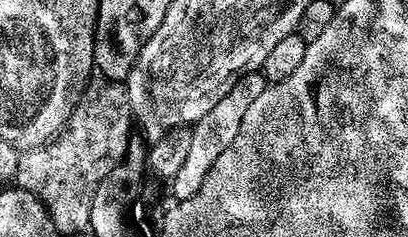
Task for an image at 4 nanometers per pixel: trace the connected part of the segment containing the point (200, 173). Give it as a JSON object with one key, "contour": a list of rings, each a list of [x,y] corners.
{"contour":[[[261,71],[244,75],[239,81],[232,83],[232,91],[228,91],[228,95],[224,95],[224,99],[220,99],[220,103],[216,103],[216,107],[212,107],[212,111],[204,115],[204,119],[194,122],[190,129],[192,143],[188,147],[188,156],[184,158],[180,171],[176,171],[176,175],[169,182],[175,202],[192,199],[192,195],[200,191],[200,183],[204,183],[208,171],[212,171],[212,163],[216,163],[216,158],[232,144],[232,139],[236,139],[244,114],[248,112],[252,102],[264,92],[267,84],[267,79]]]}

